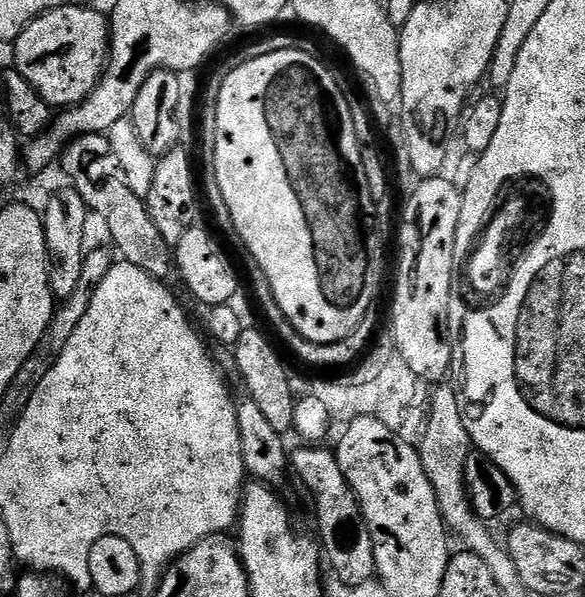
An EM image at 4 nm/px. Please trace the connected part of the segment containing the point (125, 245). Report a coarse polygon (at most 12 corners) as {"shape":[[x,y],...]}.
{"shape":[[109,136],[66,142],[60,166],[123,262],[159,279],[172,249],[122,178]]}

